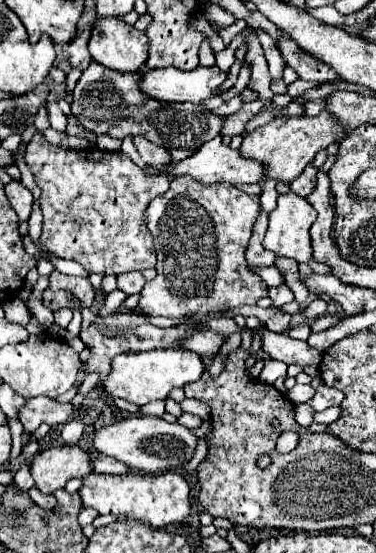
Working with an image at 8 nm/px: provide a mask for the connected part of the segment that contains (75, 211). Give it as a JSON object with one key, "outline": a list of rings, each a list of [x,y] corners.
{"outline":[[[35,133],[25,149],[25,163],[31,169],[41,189],[41,211],[43,211],[43,233],[41,243],[45,249],[59,259],[71,259],[81,263],[89,273],[121,275],[127,271],[141,271],[155,267],[153,237],[147,231],[145,209],[157,195],[169,189],[165,175],[145,175],[127,155],[121,151],[109,153],[101,149],[63,149],[45,141],[41,133]]]}

